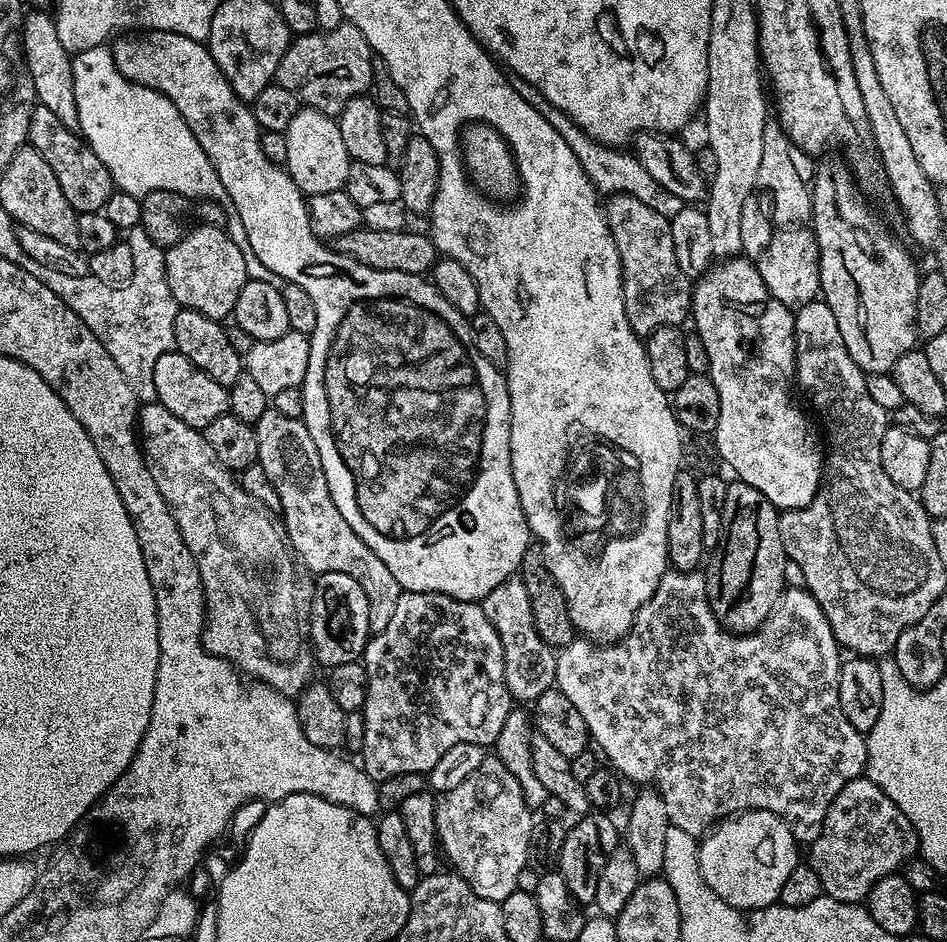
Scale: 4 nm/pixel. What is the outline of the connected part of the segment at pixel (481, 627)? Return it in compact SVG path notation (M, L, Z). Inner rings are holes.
M401 591L398 607L394 610L394 618L390 618L386 630L375 633L369 639L364 650L362 663L368 675L368 689L363 706L365 720L365 744L362 751L362 767L364 772L377 782L386 778L394 778L394 774L426 774L450 750L450 746L458 746L458 742L474 742L485 746L495 745L498 733L506 722L506 714L514 707L512 695L504 681L504 659L502 658L502 642L498 638L498 630L486 618L483 607L470 600L456 600L453 596L443 596L437 592L405 592Z

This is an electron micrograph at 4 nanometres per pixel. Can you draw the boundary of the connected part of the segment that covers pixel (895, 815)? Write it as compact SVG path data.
M851 780L838 790L838 798L830 802L822 834L818 834L807 852L806 862L818 874L825 896L860 904L880 878L899 873L917 855L916 827L872 780Z

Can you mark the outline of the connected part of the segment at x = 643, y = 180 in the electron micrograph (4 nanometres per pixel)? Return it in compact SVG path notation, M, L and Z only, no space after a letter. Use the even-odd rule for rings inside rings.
M512 76L511 81L514 90L518 90L518 94L522 94L522 98L526 98L526 102L530 102L530 106L534 106L534 110L538 110L538 114L542 114L542 118L546 118L546 122L550 122L550 126L554 126L554 130L558 130L558 134L562 134L566 146L570 146L570 150L574 150L574 158L578 158L578 163L582 166L582 170L586 170L586 174L597 192L608 196L630 194L634 198L638 198L638 202L646 202L646 206L650 206L650 210L658 210L658 214L669 218L678 214L682 201L674 194L670 194L670 190L666 190L659 180L650 178L646 168L636 160L631 151L621 150L619 147L603 144L590 138L590 134L583 132L565 112L558 110L558 106L554 106L554 102L550 102L550 98L546 98L546 94L542 94L534 86L530 86L530 82L526 82L521 76Z

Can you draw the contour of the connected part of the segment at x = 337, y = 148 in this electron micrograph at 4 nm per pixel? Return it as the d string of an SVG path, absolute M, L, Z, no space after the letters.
M304 106L284 132L286 138L286 171L305 197L339 192L347 185L352 159L342 143L342 130L333 117Z

